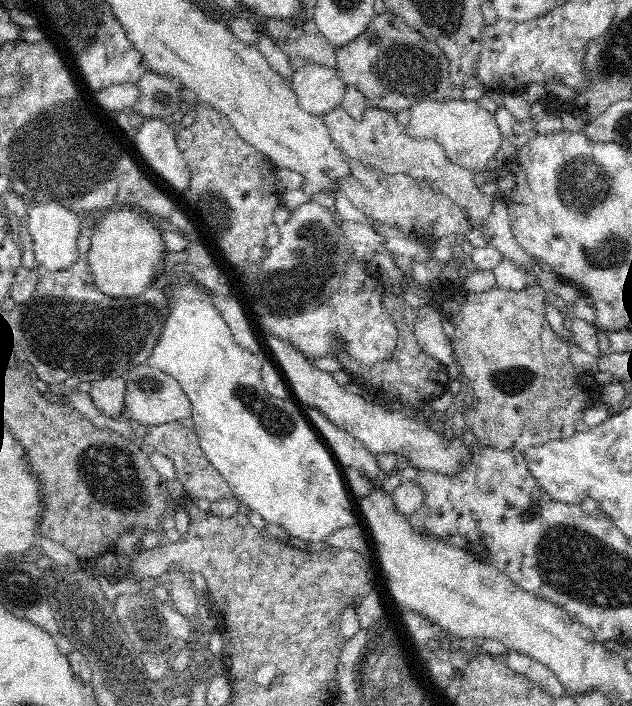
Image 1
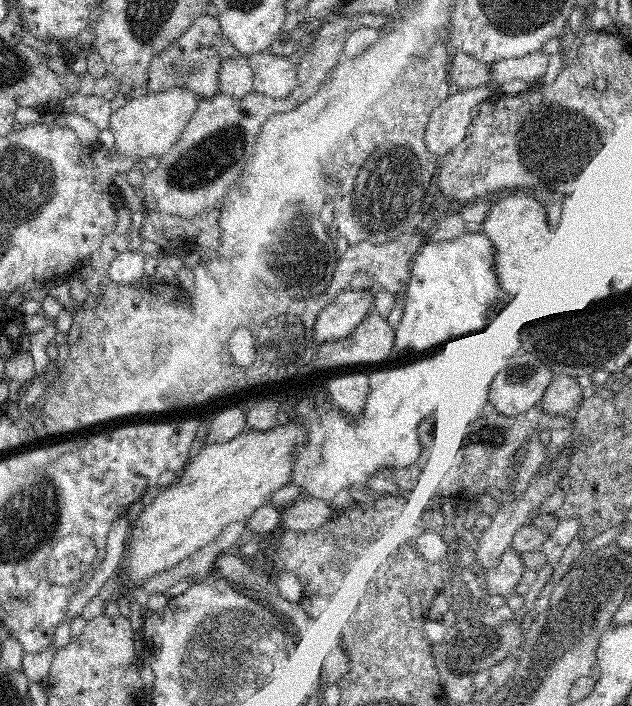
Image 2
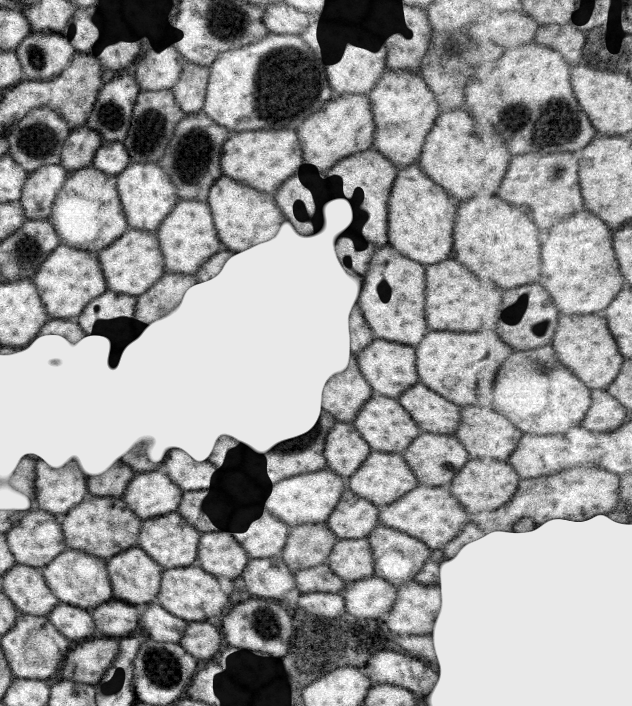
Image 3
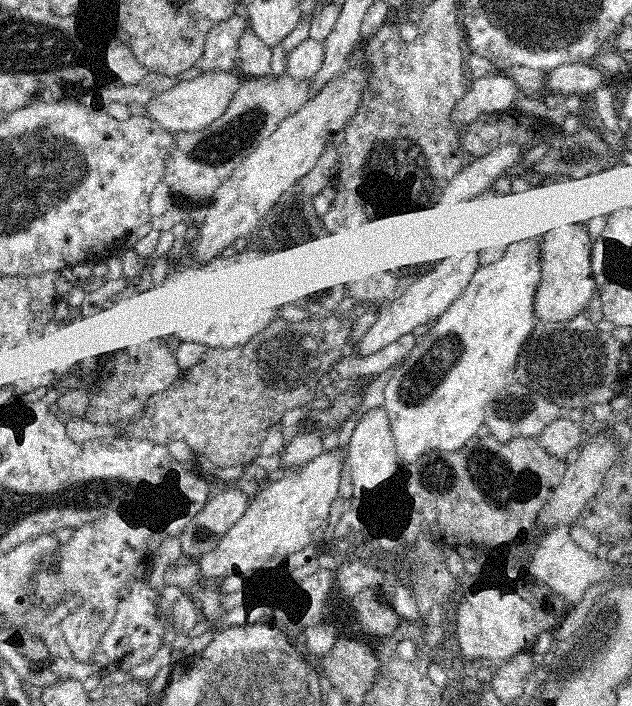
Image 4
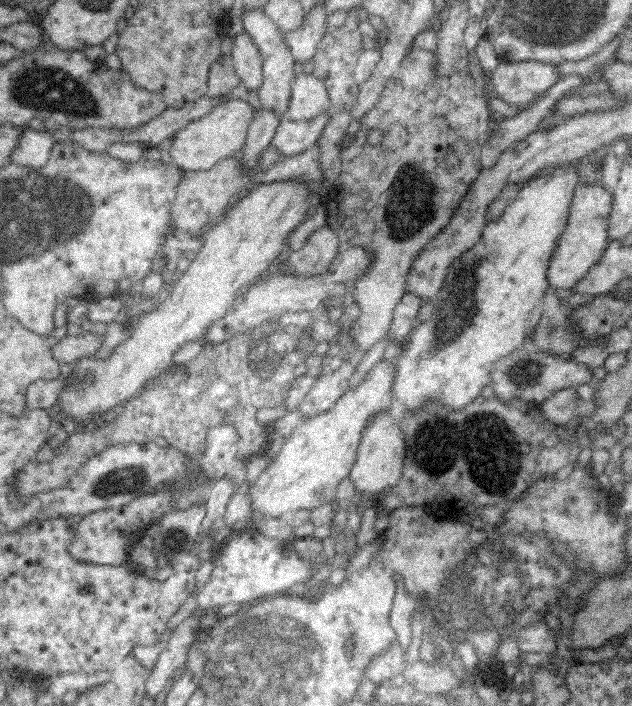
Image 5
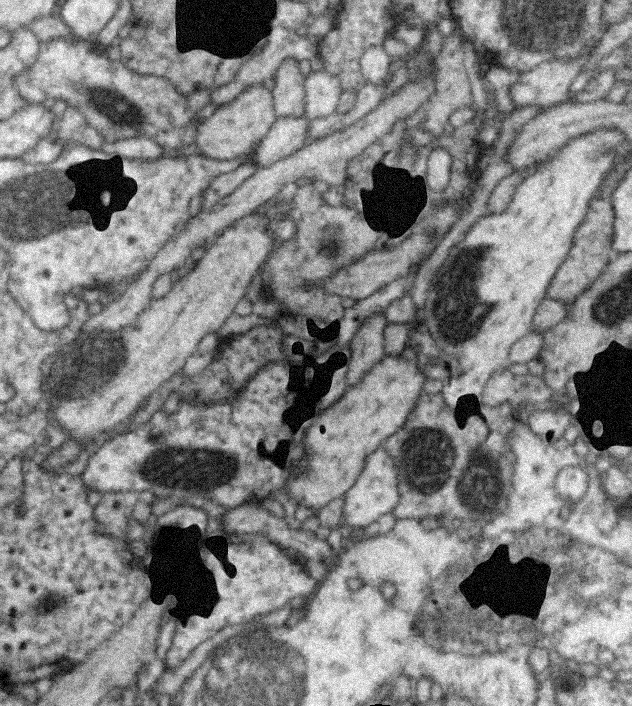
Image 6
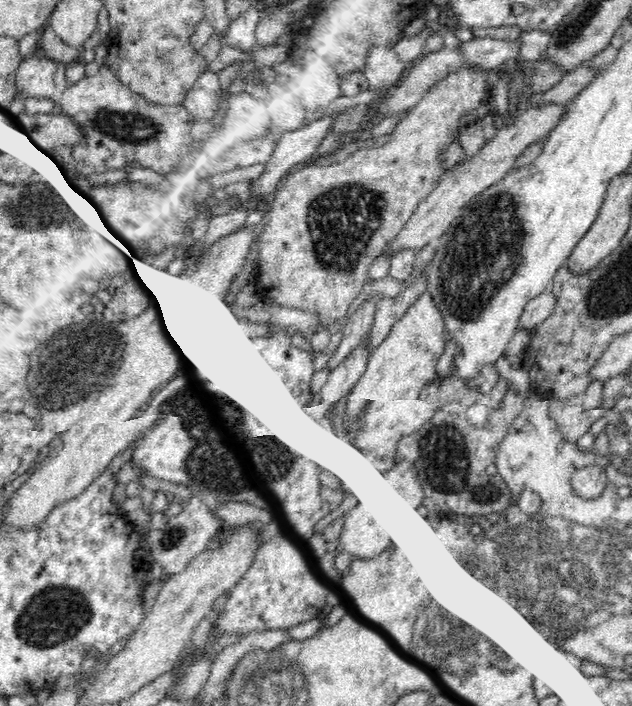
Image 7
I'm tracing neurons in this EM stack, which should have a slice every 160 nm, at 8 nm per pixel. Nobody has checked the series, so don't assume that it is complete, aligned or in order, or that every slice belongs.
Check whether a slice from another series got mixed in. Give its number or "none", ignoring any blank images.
3

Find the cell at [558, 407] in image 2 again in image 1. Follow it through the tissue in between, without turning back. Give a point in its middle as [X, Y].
[107, 394]

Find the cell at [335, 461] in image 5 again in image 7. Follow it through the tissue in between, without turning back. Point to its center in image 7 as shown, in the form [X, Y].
[392, 385]

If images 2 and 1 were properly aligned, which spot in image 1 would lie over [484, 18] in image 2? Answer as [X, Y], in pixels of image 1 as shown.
[111, 50]

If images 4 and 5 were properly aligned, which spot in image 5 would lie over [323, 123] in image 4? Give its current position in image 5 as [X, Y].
[322, 160]

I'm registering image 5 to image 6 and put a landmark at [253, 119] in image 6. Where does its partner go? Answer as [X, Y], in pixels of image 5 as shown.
[245, 133]

